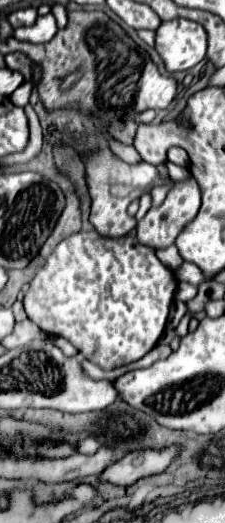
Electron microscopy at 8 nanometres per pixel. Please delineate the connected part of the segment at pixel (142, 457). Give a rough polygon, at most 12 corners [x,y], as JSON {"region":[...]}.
{"region":[[175,447],[131,451],[97,477],[129,487],[173,463]]}

